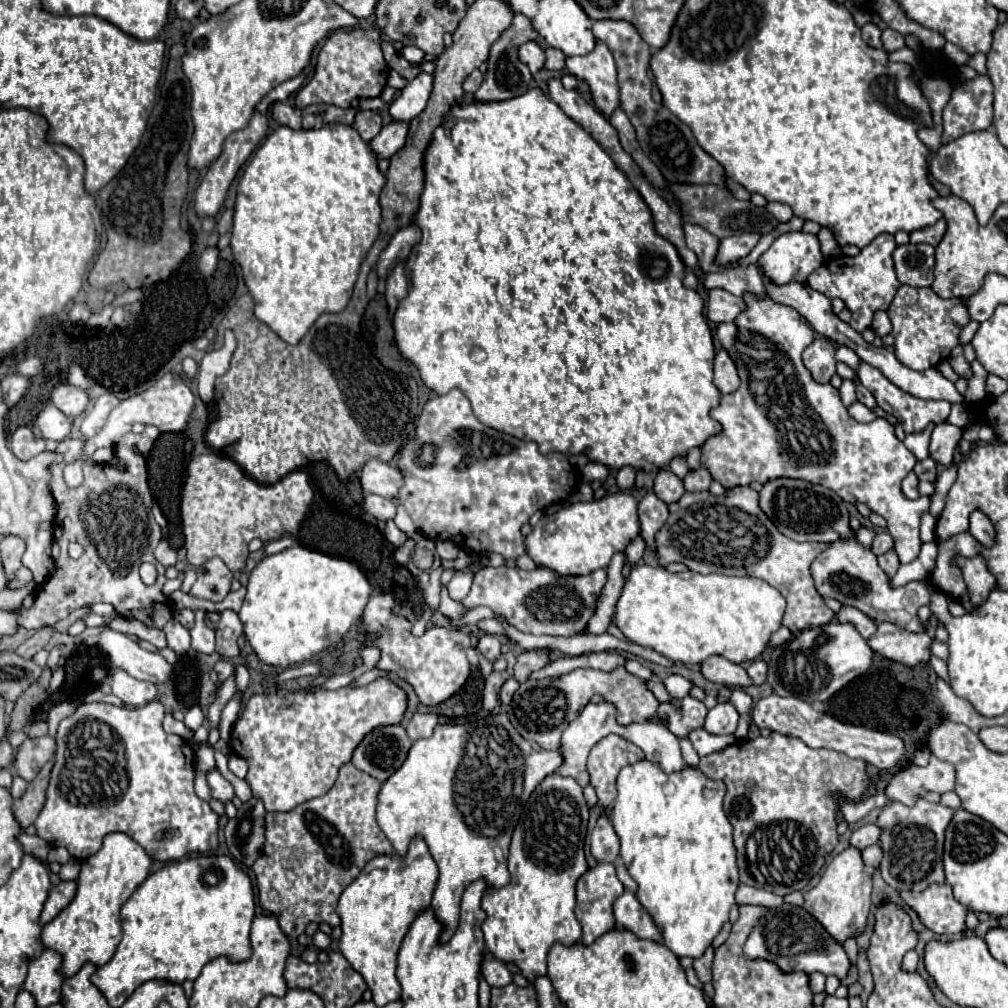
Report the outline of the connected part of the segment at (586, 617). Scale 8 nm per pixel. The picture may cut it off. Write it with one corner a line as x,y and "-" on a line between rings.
538,566
530,572
520,568
482,568
474,574
470,594
462,600
468,608
488,606
504,616
508,624
520,632
550,634
550,636
576,636
582,634
594,616
600,592
606,584
606,570
594,570
586,576
560,576
558,572

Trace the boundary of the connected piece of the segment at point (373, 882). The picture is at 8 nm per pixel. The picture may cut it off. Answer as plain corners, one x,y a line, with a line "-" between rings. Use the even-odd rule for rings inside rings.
418,834
412,838
406,856
374,856
338,900
336,912
342,918
340,950
352,968
364,976
368,988
372,990
372,1000
378,1006
398,1000
402,994
400,982
396,978
398,948
416,914
430,906
436,880
436,862
424,838

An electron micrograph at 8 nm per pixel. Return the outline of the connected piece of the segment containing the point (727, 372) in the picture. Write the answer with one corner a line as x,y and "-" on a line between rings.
724,348
716,354
716,360
714,360
714,384
718,386
718,390
722,394
734,392
740,384
738,370
736,370
732,358
728,356
728,352

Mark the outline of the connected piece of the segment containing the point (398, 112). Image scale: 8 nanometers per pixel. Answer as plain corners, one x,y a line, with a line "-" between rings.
420,72
416,78
412,78
404,86
400,96
392,102
390,106
392,118
410,122
414,116
418,116
428,104
432,86
434,86
434,74
430,72

